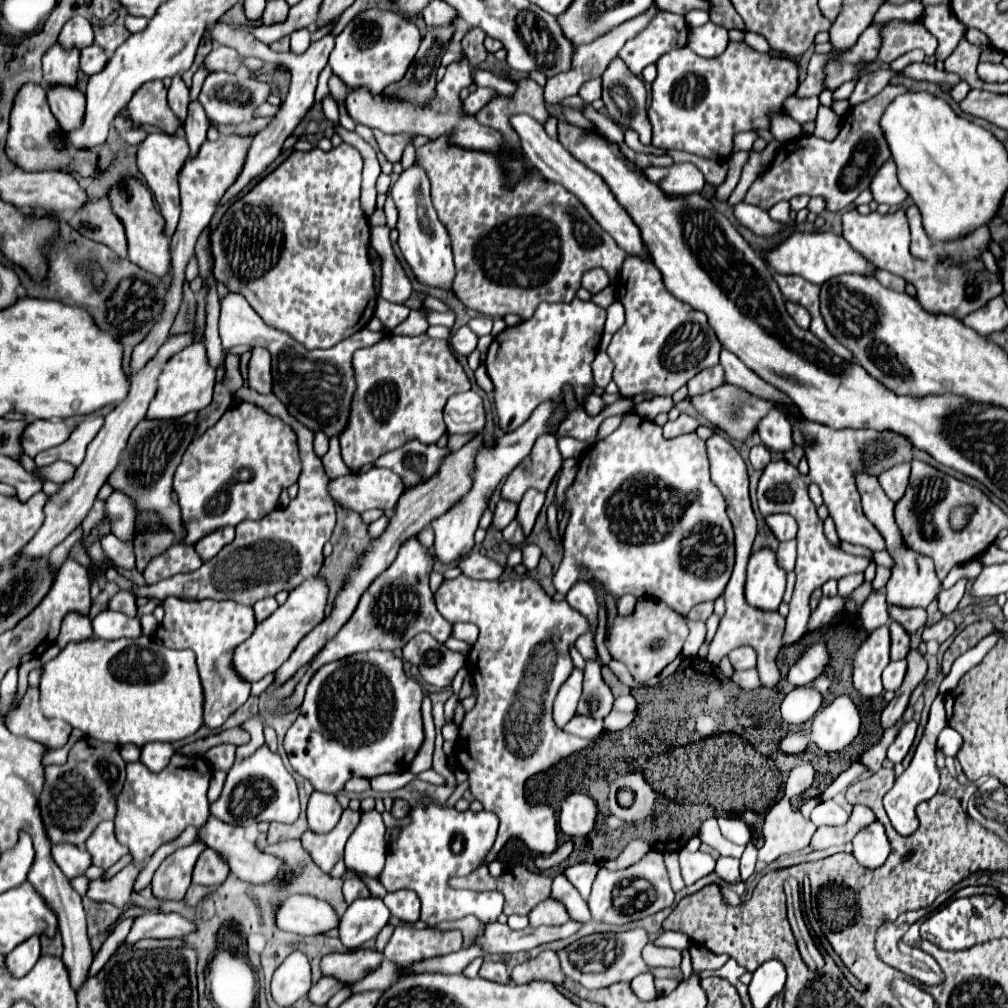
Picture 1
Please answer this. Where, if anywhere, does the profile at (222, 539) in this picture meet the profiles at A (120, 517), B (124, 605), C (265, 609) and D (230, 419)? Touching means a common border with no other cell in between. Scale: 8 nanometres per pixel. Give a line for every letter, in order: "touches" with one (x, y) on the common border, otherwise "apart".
A: apart
B: apart
C: apart
D: touches (214, 530)

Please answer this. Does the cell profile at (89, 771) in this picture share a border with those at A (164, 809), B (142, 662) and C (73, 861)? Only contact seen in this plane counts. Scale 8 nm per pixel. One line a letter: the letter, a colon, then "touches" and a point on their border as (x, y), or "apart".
A: touches (119, 791)
B: touches (102, 741)
C: touches (68, 843)

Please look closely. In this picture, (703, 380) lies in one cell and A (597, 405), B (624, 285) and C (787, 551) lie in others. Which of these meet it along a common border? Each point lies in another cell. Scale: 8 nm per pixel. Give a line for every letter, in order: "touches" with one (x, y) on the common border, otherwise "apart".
A: apart
B: touches (699, 372)
C: apart

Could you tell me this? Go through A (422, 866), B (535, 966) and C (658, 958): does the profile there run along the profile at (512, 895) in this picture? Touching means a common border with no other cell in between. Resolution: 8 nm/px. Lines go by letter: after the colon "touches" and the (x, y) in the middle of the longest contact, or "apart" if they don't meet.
A: touches (475, 891)
B: apart
C: apart

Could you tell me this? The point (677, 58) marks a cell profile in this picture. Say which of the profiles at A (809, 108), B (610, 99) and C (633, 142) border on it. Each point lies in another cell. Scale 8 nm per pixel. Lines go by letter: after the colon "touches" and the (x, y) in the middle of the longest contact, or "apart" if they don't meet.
A: touches (786, 98)
B: touches (650, 123)
C: touches (658, 147)

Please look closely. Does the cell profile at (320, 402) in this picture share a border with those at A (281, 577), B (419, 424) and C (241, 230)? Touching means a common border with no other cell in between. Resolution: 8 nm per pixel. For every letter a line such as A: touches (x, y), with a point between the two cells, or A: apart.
A: touches (291, 415)
B: touches (355, 380)
C: touches (288, 332)

